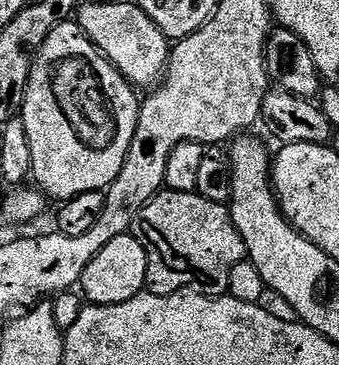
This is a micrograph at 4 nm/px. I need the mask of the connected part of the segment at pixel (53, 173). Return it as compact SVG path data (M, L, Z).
M77 22L58 24L50 31L48 38L44 38L40 50L34 55L34 65L28 78L20 118L24 122L24 130L28 130L28 146L32 146L32 170L30 175L33 183L51 201L61 202L76 198L76 194L100 192L109 188L112 182L116 182L116 174L120 174L120 166L124 166L124 158L128 158L128 146L132 146L132 134L136 134L136 122L138 121L140 107L140 96L137 96L137 94L139 95L135 85L129 84L120 74L120 70L116 70L116 66L112 66L112 62L106 60L105 56L99 52L98 47L82 34L82 27Z

